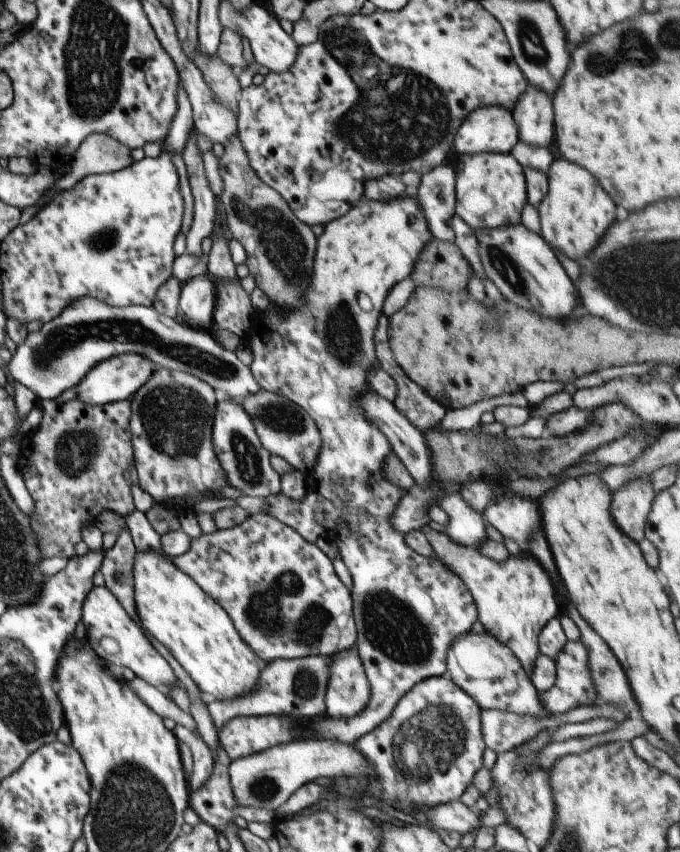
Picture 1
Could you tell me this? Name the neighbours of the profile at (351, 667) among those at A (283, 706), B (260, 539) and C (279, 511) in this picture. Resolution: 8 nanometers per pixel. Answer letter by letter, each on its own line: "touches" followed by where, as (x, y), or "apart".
A: touches (325, 687)
B: touches (338, 651)
C: touches (368, 695)

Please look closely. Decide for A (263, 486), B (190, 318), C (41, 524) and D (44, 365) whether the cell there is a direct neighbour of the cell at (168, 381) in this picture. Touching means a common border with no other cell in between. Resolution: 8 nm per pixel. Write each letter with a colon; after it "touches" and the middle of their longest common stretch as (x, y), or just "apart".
A: touches (212, 446)
B: apart
C: touches (129, 431)
D: touches (187, 374)

